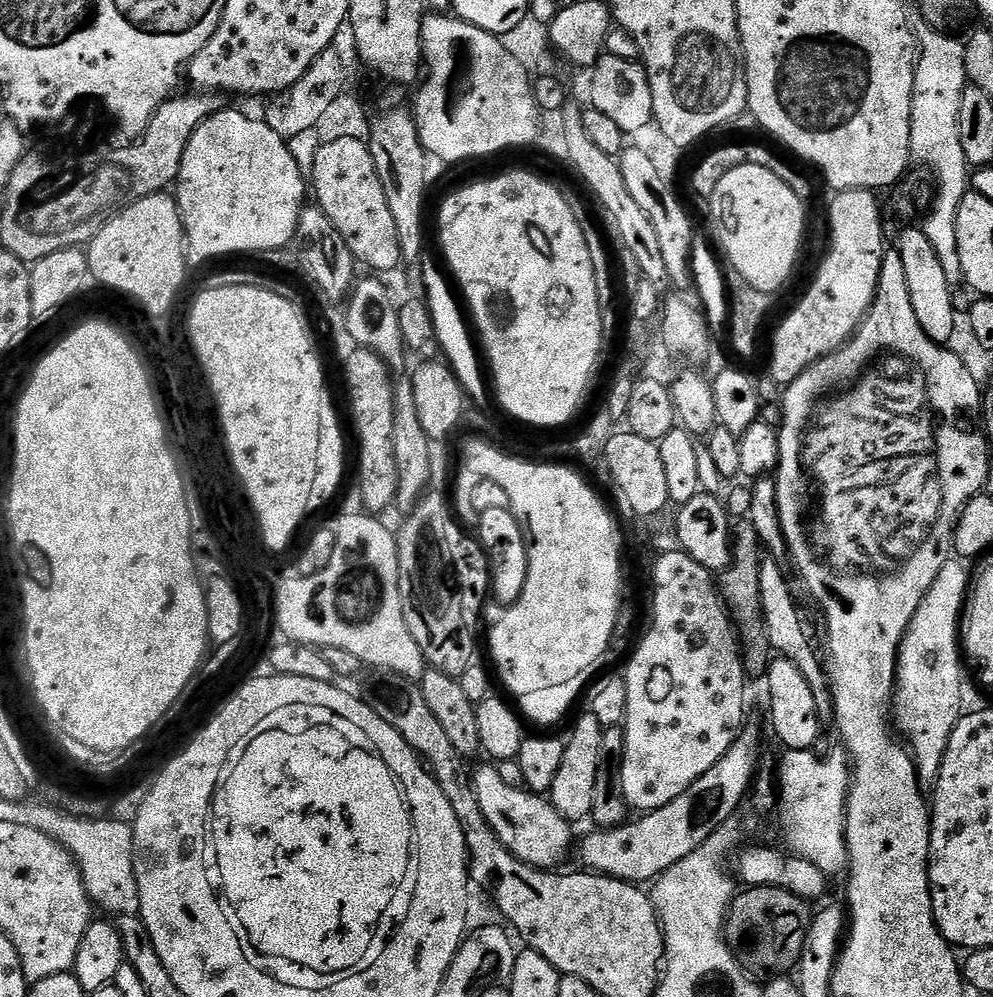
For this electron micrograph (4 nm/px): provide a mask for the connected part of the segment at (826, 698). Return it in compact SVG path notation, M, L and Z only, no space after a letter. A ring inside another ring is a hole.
M764 558L760 562L761 608L764 611L766 634L769 636L769 646L777 657L784 657L798 668L799 673L812 687L817 702L817 714L821 718L832 716L832 694L822 656L816 653L808 632L804 629L804 620L800 617L800 608L792 597L792 588L780 569L781 561L776 558Z

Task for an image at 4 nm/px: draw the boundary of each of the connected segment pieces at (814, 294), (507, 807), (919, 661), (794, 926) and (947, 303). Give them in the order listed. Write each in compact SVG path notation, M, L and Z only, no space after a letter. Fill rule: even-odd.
M846 188L835 193L828 208L828 253L808 288L808 293L800 300L800 305L781 322L772 336L772 357L768 360L768 372L779 386L792 384L811 367L819 364L821 356L828 356L844 347L856 334L864 317L876 301L878 278L882 270L884 253L884 220L880 217L877 193L867 188Z
M484 762L488 764L480 764L471 773L470 779L472 789L480 803L482 814L486 818L486 822L494 830L494 834L502 841L504 847L508 851L518 857L524 864L529 864L531 868L541 870L559 869L559 864L568 856L568 851L573 851L574 840L572 844L572 828L573 825L565 820L562 814L558 814L558 810L553 806L551 799L545 798L543 795L530 792L524 788L515 788L514 786L506 786L506 782L502 782L502 777L498 775L496 764L492 762Z
M949 558L946 566L942 566L938 578L934 578L934 586L922 598L896 658L894 728L906 741L916 762L916 774L924 786L935 785L950 734L962 715L959 687L965 677L960 674L962 644L958 637L970 587L970 568L964 564L967 563L963 559Z
M748 886L733 896L724 922L724 943L736 955L740 967L763 978L784 978L797 967L803 954L807 930L813 920L809 901L798 898L785 888Z
M908 226L905 228L908 229L901 234L900 241L894 244L894 248L902 258L902 270L906 274L906 286L910 290L910 302L914 306L914 314L918 314L918 326L926 330L926 334L935 344L951 345L952 335L956 332L956 319L958 319L958 313L952 301L954 286L946 278L946 270L942 270L942 261L938 259L938 253L934 251L930 238L926 238L923 227Z

